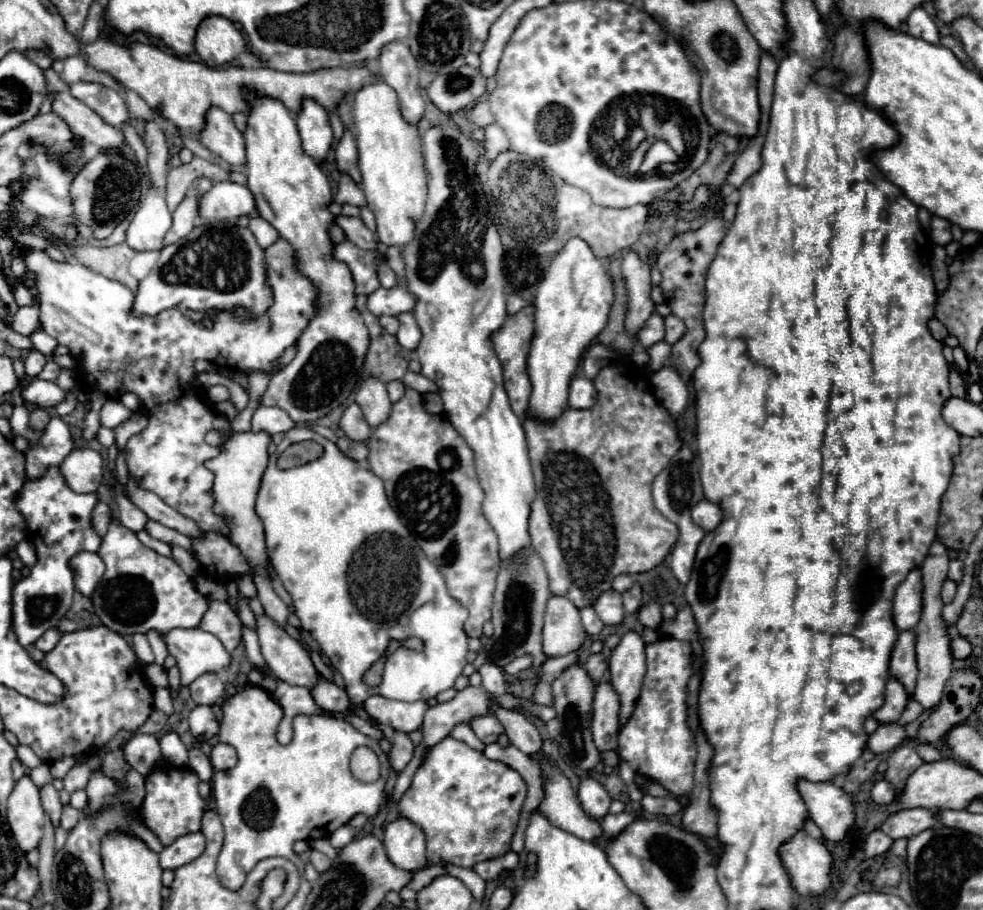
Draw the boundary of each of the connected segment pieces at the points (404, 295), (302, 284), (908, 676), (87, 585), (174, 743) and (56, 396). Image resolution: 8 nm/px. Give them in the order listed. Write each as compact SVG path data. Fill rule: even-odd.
M379 287L367 297L367 309L381 317L381 315L399 315L403 311L413 311L415 307L415 297L407 293L405 287L391 287L383 289Z
M7 231L7 237L13 239L11 255L23 259L27 273L35 279L35 289L39 295L39 311L41 311L41 329L55 337L61 345L69 347L73 359L79 365L81 381L89 387L99 387L107 397L119 399L123 393L133 391L143 401L143 411L149 415L149 425L145 431L133 435L125 445L127 465L131 475L135 475L143 487L157 493L169 507L177 509L181 515L193 519L201 531L219 531L227 535L227 525L219 515L211 511L211 483L213 475L203 467L203 461L215 457L219 453L217 447L205 443L205 433L211 429L231 431L229 421L215 411L215 407L201 395L201 391L191 391L193 385L193 361L207 359L219 367L229 367L231 371L263 371L273 375L277 371L277 361L291 347L301 333L307 329L309 321L317 315L317 297L321 295L319 287L299 273L297 255L291 243L285 239L275 241L265 249L267 263L267 285L273 291L273 305L263 315L253 315L245 307L237 307L233 311L219 311L213 319L213 327L203 327L195 321L189 321L181 309L167 309L155 317L135 319L131 317L131 299L133 293L121 285L119 281L111 281L89 267L73 261L55 261L43 249L25 247L17 241L13 231Z
M901 631L897 637L897 643L891 651L889 661L889 673L899 675L903 679L903 685L907 687L907 693L913 691L915 679L917 679L917 667L915 667L915 635L913 631Z
M79 553L71 559L71 569L75 575L75 589L81 591L85 597L91 597L103 577L105 565L97 553Z
M175 731L163 733L161 739L159 739L159 745L161 745L163 757L165 757L171 765L175 765L175 767L187 765L187 749L185 749L185 745L181 743L181 739L179 739L179 735L177 735Z
M33 379L31 385L23 387L23 401L25 403L33 403L45 409L57 407L61 401L65 401L67 391L61 389L55 381L41 381L41 379Z

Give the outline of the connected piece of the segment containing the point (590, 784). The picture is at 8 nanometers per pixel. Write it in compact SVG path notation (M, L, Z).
M593 777L581 779L577 793L579 793L581 807L587 811L589 817L603 819L607 815L607 809L611 805L611 797L597 779L593 779Z

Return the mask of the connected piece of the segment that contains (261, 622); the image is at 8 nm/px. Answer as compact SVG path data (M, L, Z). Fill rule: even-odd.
M257 615L255 631L259 635L263 657L275 677L289 685L315 685L315 679L319 677L317 669L313 667L309 653L301 647L299 641L289 637L285 629L277 627L265 615Z

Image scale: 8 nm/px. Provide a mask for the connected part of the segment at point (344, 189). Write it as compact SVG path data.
M341 175L335 201L337 201L339 205L349 203L349 205L355 205L355 207L365 207L363 189L361 189L351 177L347 177L347 175Z

